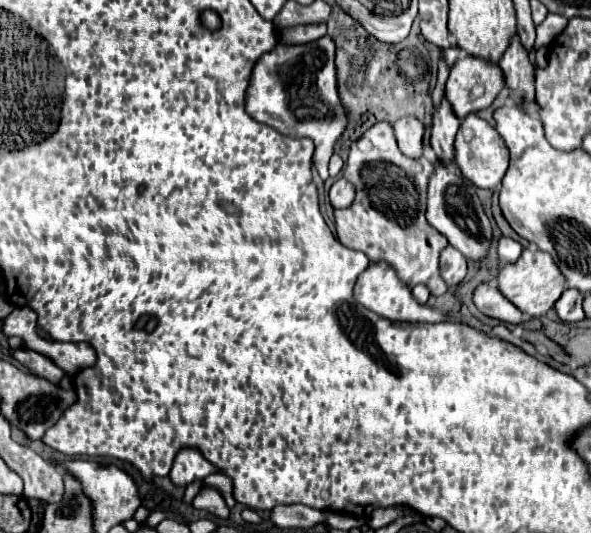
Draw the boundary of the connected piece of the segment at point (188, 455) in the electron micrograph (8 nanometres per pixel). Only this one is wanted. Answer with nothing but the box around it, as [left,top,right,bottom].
[168,449,216,487]

